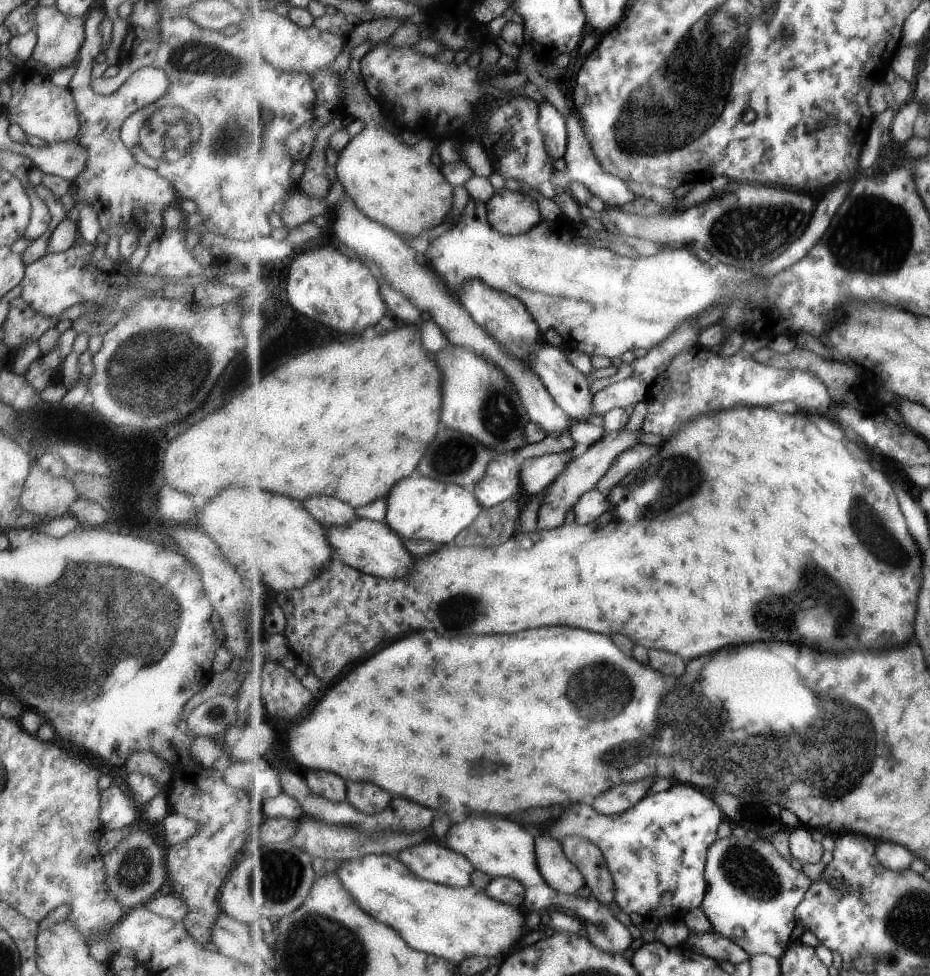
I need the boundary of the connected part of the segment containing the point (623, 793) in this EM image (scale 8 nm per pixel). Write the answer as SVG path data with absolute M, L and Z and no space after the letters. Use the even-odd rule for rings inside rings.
M646 779L634 783L621 783L590 801L601 814L612 815L619 814L633 808L641 799L644 799L651 785L657 779Z

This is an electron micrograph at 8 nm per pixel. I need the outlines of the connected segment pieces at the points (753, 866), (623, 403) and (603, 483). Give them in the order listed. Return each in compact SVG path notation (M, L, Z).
M729 836L724 838L718 838L714 842L715 846L711 846L710 852L708 853L708 859L706 864L706 879L709 883L710 888L707 891L706 897L702 902L702 909L707 913L707 916L711 919L713 923L713 928L715 932L726 936L727 938L733 939L736 943L739 943L752 957L758 954L770 954L776 956L777 958L782 958L785 951L790 947L792 943L793 931L799 926L795 911L797 910L799 904L803 902L806 897L807 891L811 888L814 883L811 878L809 878L804 871L797 872L789 861L779 852L778 848L775 846L774 841L764 839L763 837L755 837L755 840L751 840L747 837Z
M630 375L619 382L605 387L594 395L592 411L597 416L605 416L610 410L621 407L631 410L635 404L645 402L650 385Z
M641 442L625 450L624 453L621 453L615 459L609 472L603 476L596 487L609 496L615 486L617 486L631 470L643 466L645 462L651 460L660 450L661 446L659 445L648 445Z

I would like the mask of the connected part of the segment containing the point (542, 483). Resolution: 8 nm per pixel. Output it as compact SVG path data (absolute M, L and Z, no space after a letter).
M572 451L521 460L522 488L533 497L540 495L554 483L557 475L561 474L561 471L565 470L565 467L573 460Z

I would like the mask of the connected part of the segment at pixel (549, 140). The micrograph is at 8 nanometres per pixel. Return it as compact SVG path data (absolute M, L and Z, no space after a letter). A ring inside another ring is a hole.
M549 101L540 103L540 127L546 134L546 145L553 160L565 158L568 149L568 120L566 116Z

